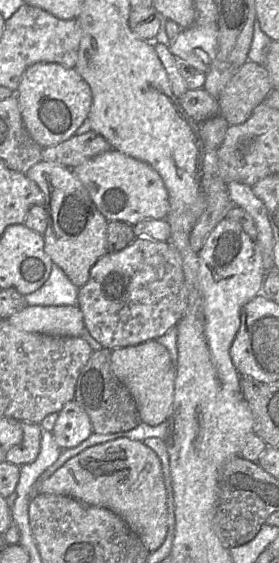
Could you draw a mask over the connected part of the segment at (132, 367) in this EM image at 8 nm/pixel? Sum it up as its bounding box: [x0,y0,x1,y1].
[111,340,175,426]

